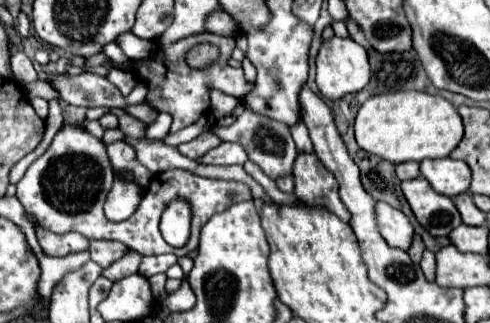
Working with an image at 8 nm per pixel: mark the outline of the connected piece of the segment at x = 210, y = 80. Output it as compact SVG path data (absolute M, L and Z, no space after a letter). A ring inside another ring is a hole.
M198 33L198 35L190 35L182 41L176 41L168 47L162 47L158 51L154 51L150 57L146 59L138 59L134 61L134 73L136 77L148 87L148 95L146 95L146 103L152 103L152 107L158 113L170 113L172 115L172 127L170 133L176 133L192 123L196 123L202 113L206 113L206 109L210 107L210 97L208 97L208 89L220 89L220 91L232 91L232 95L236 95L238 99L243 100L244 95L248 95L248 91L252 89L252 85L248 85L244 81L244 73L242 69L232 69L228 65L228 59L232 55L234 49L234 39L232 37L222 37L222 35L214 35L214 33ZM198 43L214 43L220 47L220 59L210 65L208 69L190 69L186 65L186 51Z

